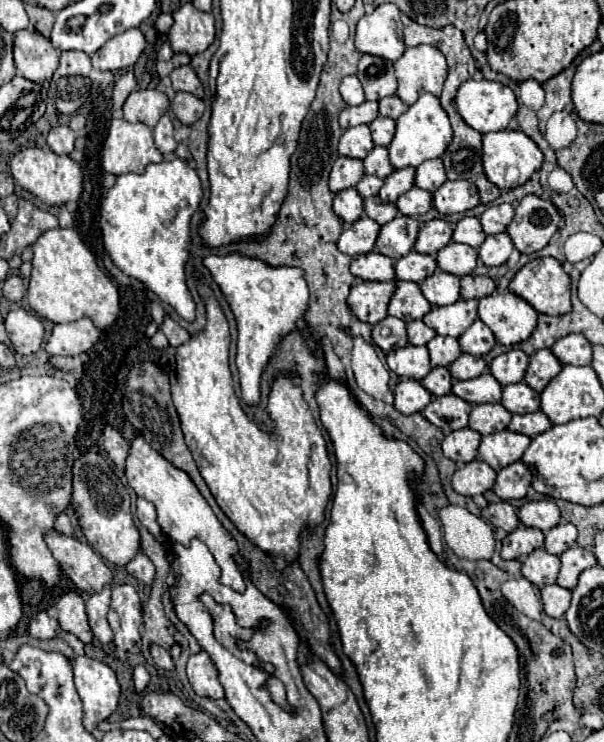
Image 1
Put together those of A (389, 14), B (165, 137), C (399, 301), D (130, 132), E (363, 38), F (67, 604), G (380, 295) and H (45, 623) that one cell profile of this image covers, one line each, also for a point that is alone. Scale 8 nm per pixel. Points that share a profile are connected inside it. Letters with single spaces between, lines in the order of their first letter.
A E
B
C
D
F
G
H

